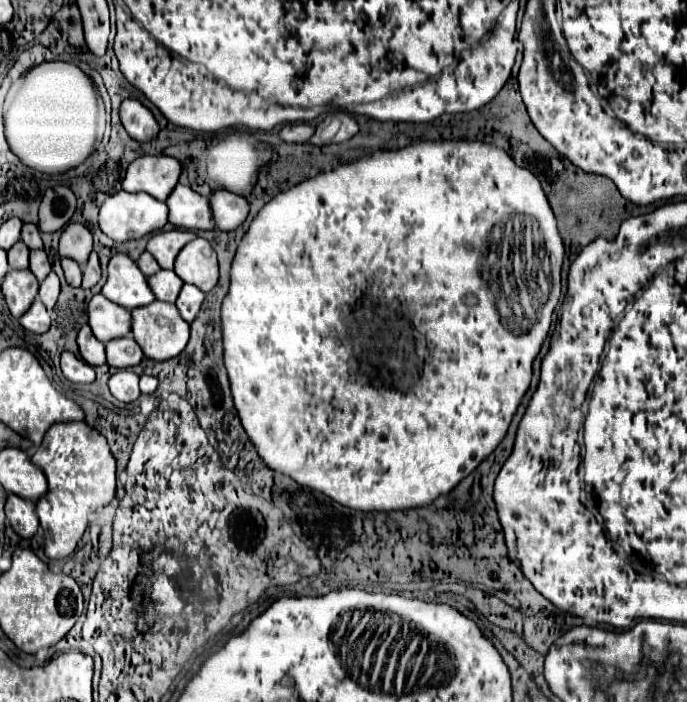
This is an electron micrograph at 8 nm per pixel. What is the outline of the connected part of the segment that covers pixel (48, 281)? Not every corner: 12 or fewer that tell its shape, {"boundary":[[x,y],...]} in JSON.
{"boundary":[[51,272],[39,288],[39,298],[51,310],[59,296],[59,278]]}

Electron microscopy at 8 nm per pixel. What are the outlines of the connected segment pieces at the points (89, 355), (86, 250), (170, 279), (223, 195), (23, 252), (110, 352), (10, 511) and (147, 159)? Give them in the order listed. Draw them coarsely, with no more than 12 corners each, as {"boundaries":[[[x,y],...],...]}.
{"boundaries":[[[87,324],[79,330],[79,352],[91,366],[105,364],[105,346]],[[83,224],[63,228],[59,240],[65,256],[85,266],[93,238]],[[173,270],[149,278],[157,300],[175,302],[183,280]],[[215,190],[219,230],[237,230],[249,214],[245,196]],[[19,240],[9,252],[9,266],[29,268],[29,248]],[[133,336],[107,344],[107,364],[137,366],[145,354]],[[7,494],[5,514],[13,530],[31,538],[39,528],[35,504]],[[141,156],[123,188],[167,200],[181,176],[171,156]]]}

